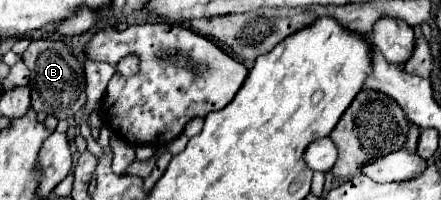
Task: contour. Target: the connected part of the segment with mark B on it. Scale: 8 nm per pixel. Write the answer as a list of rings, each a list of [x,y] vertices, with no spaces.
[[[35,40],[25,50],[21,60],[31,72],[29,88],[31,108],[35,112],[45,112],[47,116],[55,116],[57,120],[67,120],[85,106],[85,72],[63,40]]]

